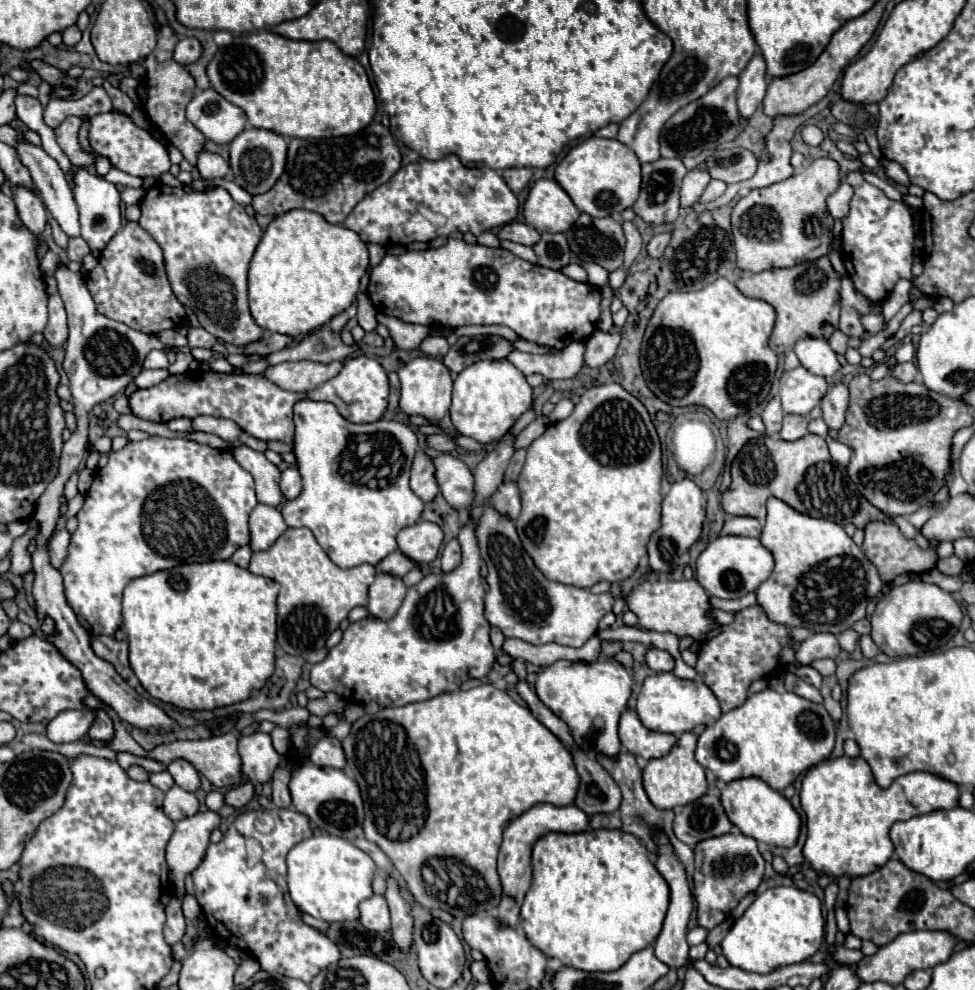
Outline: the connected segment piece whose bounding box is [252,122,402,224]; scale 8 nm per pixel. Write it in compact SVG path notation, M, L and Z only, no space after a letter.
M378 122L352 136L340 138L294 138L288 144L288 162L280 180L264 196L254 196L254 210L262 216L282 216L302 208L322 214L332 224L342 224L352 208L374 188L388 182L400 168L400 150L390 134Z

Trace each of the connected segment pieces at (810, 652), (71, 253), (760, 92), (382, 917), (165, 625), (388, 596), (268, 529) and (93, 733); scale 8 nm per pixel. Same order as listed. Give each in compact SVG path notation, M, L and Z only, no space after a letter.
M820 632L820 634L812 634L798 646L796 658L800 664L810 664L812 660L818 658L836 658L840 652L842 648L838 644L838 636L830 632Z
M76 236L76 238L70 238L70 242L68 242L68 250L66 250L66 252L68 252L68 258L70 258L70 260L82 264L84 256L90 254L90 248L88 248L88 244L86 244L84 238Z
M756 54L750 64L744 68L744 72L738 76L740 86L736 92L736 104L738 112L744 120L750 120L756 112L758 104L764 100L768 78L766 78L766 64L760 54Z
M374 894L372 898L360 902L360 922L372 932L390 930L390 912L384 896Z
M230 560L182 564L132 580L124 590L122 616L128 630L130 666L140 684L152 698L186 710L214 710L246 700L274 672L278 590L274 580L256 576Z
M376 574L374 584L370 586L370 596L368 596L368 612L370 616L376 616L380 620L390 620L404 596L406 596L406 584L402 582L402 578L392 576L392 574Z
M258 504L250 512L250 548L254 552L268 550L286 532L286 528L288 526L278 508Z
M102 710L96 716L96 724L92 724L88 736L92 740L112 740L114 738L114 722Z

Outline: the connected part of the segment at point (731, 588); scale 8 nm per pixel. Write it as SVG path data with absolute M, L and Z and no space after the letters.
M720 536L706 546L706 550L696 560L696 580L698 584L718 598L740 598L756 590L774 570L774 558L770 550L762 546L758 538L744 536Z

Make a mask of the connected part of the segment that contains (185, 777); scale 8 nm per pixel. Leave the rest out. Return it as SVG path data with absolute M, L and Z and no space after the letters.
M172 760L168 766L168 772L172 774L172 778L176 780L176 784L188 792L194 792L200 788L200 776L196 772L196 768L188 762L188 760Z

